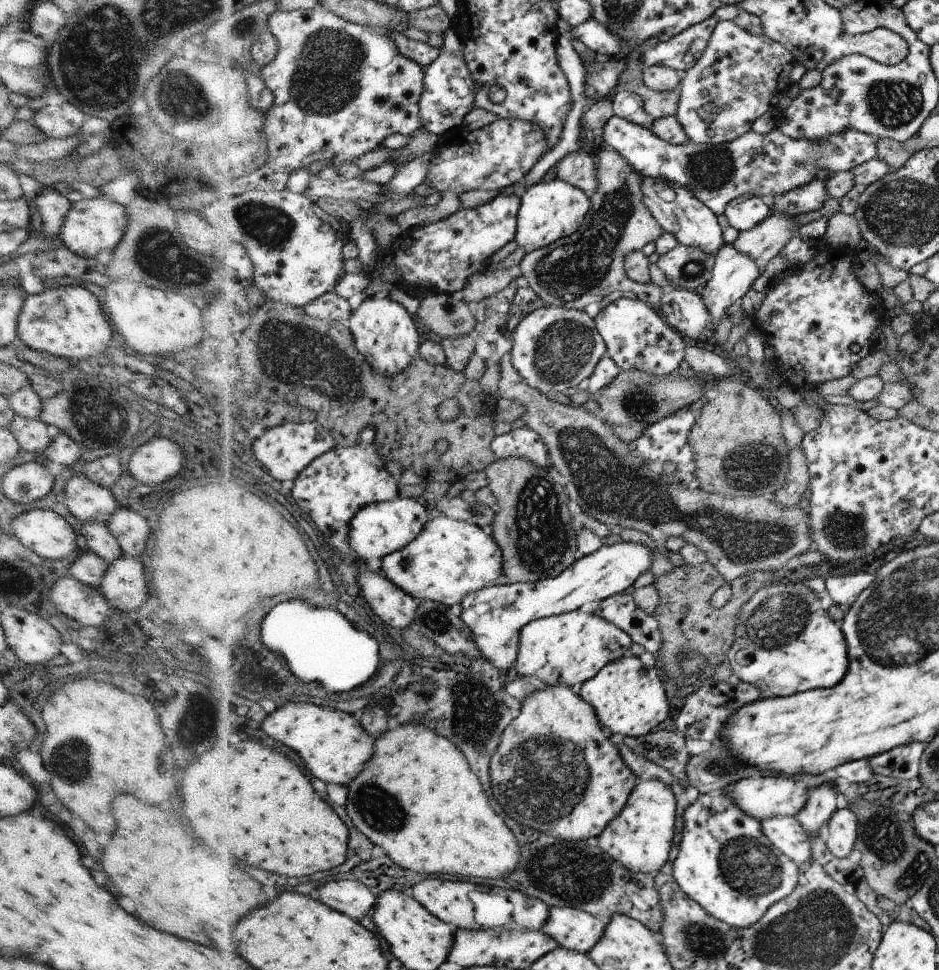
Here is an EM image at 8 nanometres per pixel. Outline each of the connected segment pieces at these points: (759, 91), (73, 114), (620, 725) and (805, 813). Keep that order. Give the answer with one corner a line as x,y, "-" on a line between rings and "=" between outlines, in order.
720,21
714,27
712,36
704,49
700,60
686,71
686,76
679,85
680,106
677,107
676,118
682,125
686,136
696,144
718,145
733,142
740,136
753,130
753,124
766,112
772,110
786,96
793,84
790,71
795,62
793,53
766,35
755,35
746,32
732,21
=
66,101
60,105
46,105
30,118
32,124
38,126
38,130
46,139
60,140
70,138
78,133
80,126
91,118
84,112
80,112
76,106
=
626,654
606,664
606,668
602,668
594,680
581,684
577,693
582,700
593,705
597,719
608,734
646,736
652,728
668,718
668,700
658,671
656,666
642,663
640,657
=
826,780
820,786
810,787
805,808
795,817
804,826
810,837
819,836
820,828
836,812
836,798
840,794
835,780

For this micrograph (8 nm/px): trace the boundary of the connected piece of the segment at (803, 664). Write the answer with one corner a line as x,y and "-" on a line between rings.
786,580
760,588
738,612
736,638
727,649
727,657
732,673
739,680
758,688
760,692
770,692
775,697
788,697
804,691
831,689
840,684
849,670
848,645
842,624
830,616
826,600
812,592
808,585
798,582
789,584

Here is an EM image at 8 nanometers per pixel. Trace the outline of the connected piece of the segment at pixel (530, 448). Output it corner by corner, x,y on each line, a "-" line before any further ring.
526,425
498,436
494,439
493,449
496,459
514,456
514,458
526,458
544,470
553,468
546,444
542,438
539,438
536,431
530,430

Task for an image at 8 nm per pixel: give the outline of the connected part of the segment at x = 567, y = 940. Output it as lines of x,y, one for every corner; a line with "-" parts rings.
572,907
550,908
549,919
541,931
558,941
558,946
587,953
597,946
608,927
606,919

